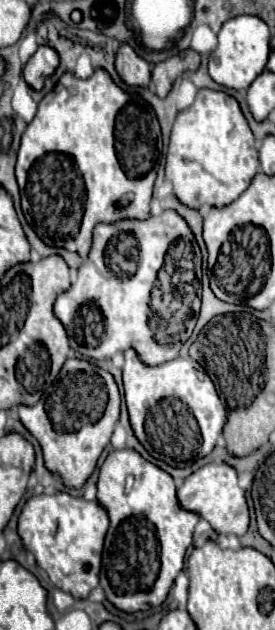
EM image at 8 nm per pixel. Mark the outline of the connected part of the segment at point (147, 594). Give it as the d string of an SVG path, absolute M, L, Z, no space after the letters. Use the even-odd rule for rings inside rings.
M129 448L111 452L103 462L97 482L97 502L107 510L111 520L101 572L101 588L107 600L125 614L161 606L177 574L183 570L185 552L199 522L197 514L181 510L173 478L167 472L145 462L145 458ZM127 476L135 478L129 492L125 488Z

